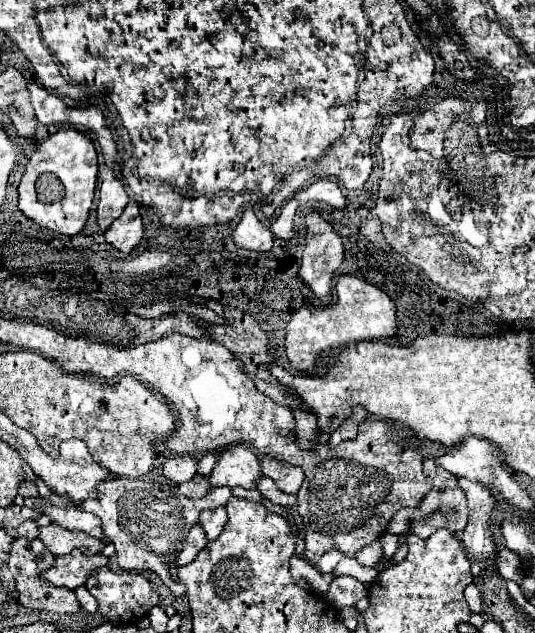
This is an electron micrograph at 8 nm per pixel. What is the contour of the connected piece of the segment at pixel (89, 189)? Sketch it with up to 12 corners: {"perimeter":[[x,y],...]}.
{"perimeter":[[48,136],[18,184],[18,208],[74,236],[94,200],[92,140]]}

